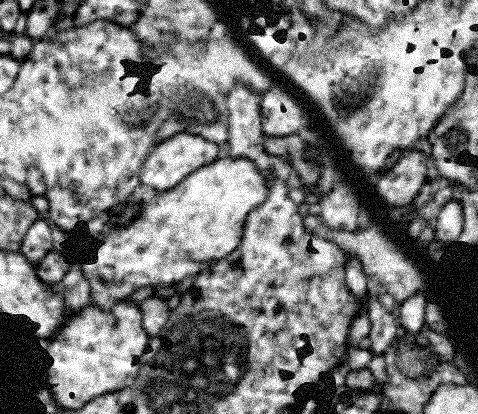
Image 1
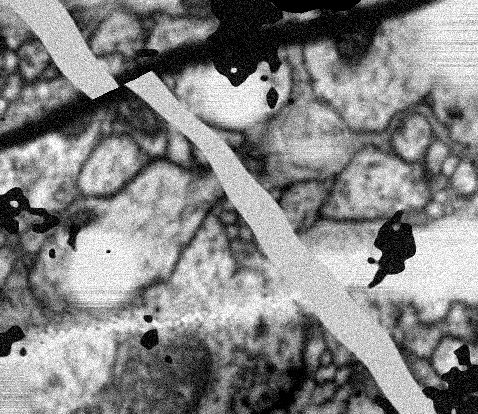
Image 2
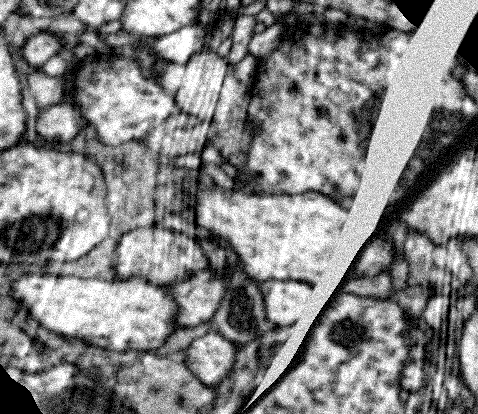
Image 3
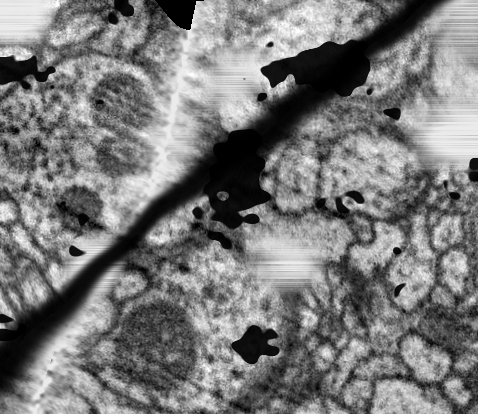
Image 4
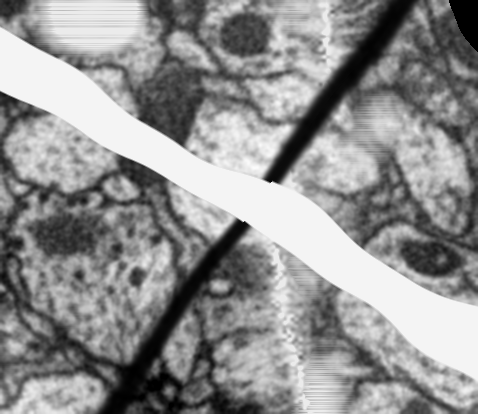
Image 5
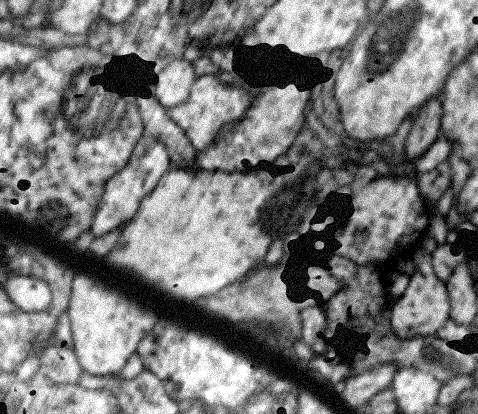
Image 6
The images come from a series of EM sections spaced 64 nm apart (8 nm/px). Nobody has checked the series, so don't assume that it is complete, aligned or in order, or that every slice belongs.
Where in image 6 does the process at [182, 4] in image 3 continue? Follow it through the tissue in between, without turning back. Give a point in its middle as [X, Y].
[424, 308]

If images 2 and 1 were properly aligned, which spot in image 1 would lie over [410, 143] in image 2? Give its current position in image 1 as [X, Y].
[402, 179]

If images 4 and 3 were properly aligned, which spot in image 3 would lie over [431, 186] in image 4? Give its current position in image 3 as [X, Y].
[74, 60]

